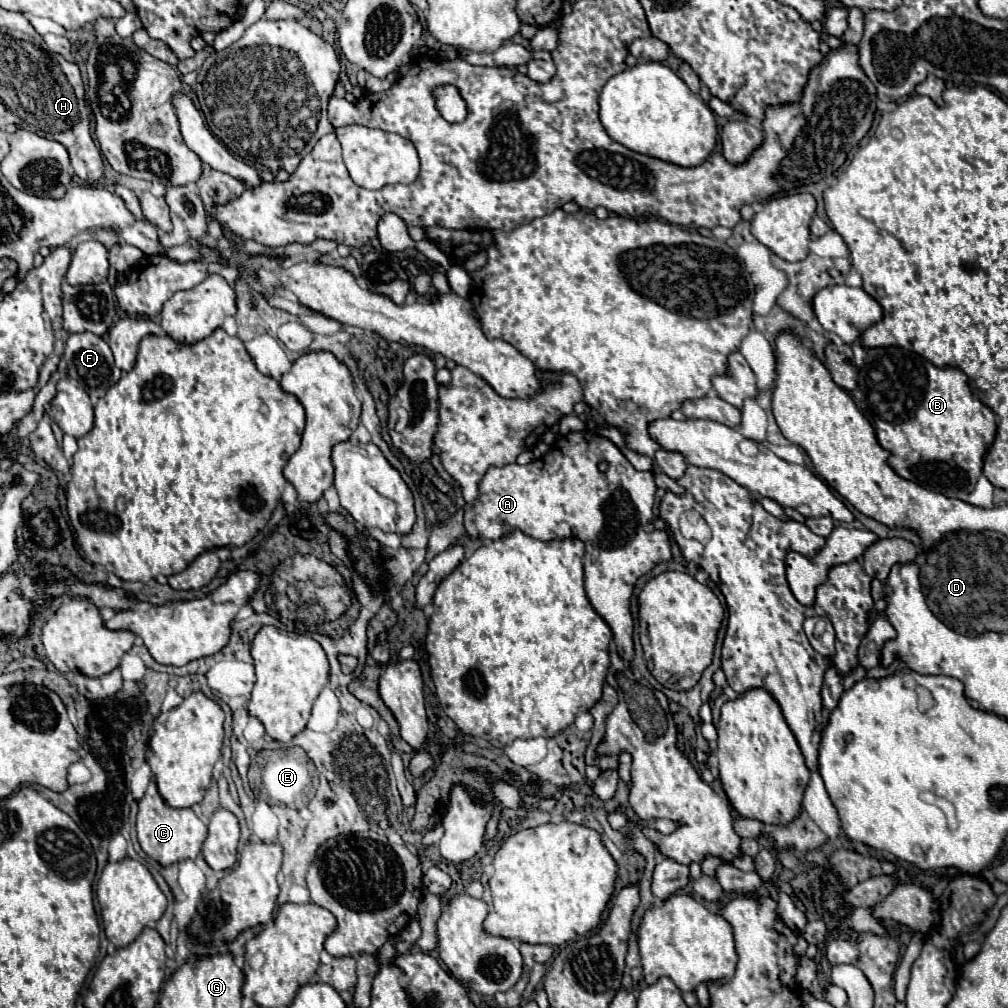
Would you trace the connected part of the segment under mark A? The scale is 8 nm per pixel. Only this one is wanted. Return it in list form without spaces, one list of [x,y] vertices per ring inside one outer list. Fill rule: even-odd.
[[[578,431],[568,433],[552,443],[552,449],[528,463],[528,465],[504,465],[504,467],[490,467],[482,481],[478,483],[478,499],[474,505],[466,505],[464,509],[464,527],[470,537],[486,537],[486,539],[500,539],[516,529],[524,535],[552,541],[552,539],[568,539],[578,537],[586,543],[586,557],[584,557],[584,573],[586,573],[586,597],[596,609],[596,613],[608,623],[614,635],[614,643],[622,649],[622,659],[630,665],[630,657],[634,657],[634,619],[630,613],[630,599],[634,593],[636,581],[652,571],[658,563],[670,561],[670,537],[666,531],[646,533],[644,525],[654,517],[654,495],[656,483],[652,473],[636,471],[630,461],[622,455],[622,451],[608,439],[598,437],[592,431]],[[606,459],[610,463],[606,473],[598,471],[598,463]]]

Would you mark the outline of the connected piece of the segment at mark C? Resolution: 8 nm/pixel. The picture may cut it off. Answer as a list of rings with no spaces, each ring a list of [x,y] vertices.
[[[150,781],[150,787],[148,787],[144,799],[140,799],[138,805],[140,805],[138,821],[136,821],[138,843],[148,857],[158,861],[162,867],[170,867],[174,863],[180,863],[184,859],[196,859],[200,855],[200,849],[202,849],[202,843],[206,841],[208,829],[194,815],[192,809],[172,809],[172,807],[168,807],[162,801],[162,797],[158,795],[154,781]]]

